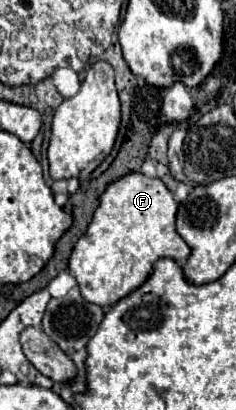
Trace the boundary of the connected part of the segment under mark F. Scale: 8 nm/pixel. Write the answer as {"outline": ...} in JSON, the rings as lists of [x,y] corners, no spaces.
{"outline":[[[127,173],[119,181],[111,183],[103,193],[99,207],[95,209],[87,233],[77,241],[69,259],[69,273],[77,279],[81,287],[81,295],[89,303],[111,307],[123,297],[131,295],[149,279],[157,259],[171,257],[175,261],[185,261],[191,253],[191,247],[177,233],[177,209],[179,209],[179,201],[175,201],[173,193],[159,177],[147,177],[143,173]]]}

